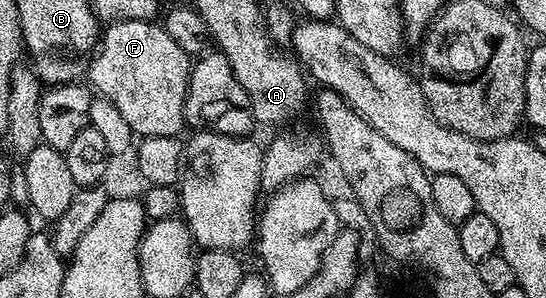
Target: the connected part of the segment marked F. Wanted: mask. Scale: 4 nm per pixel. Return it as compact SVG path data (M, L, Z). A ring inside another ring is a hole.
M156 21L152 22L110 22L104 27L103 33L99 38L99 49L92 55L91 61L87 66L87 78L91 83L92 89L96 91L100 97L111 100L111 104L115 104L115 108L119 108L119 113L127 119L127 124L131 124L134 135L140 136L141 138L154 138L155 136L171 136L172 138L178 137L182 132L181 129L186 129L187 123L185 120L185 97L187 96L187 88L189 87L189 71L191 69L191 56L187 52L183 52L183 48L179 48L179 44L175 44L175 40L171 40L171 36L167 36L164 25L158 24Z

